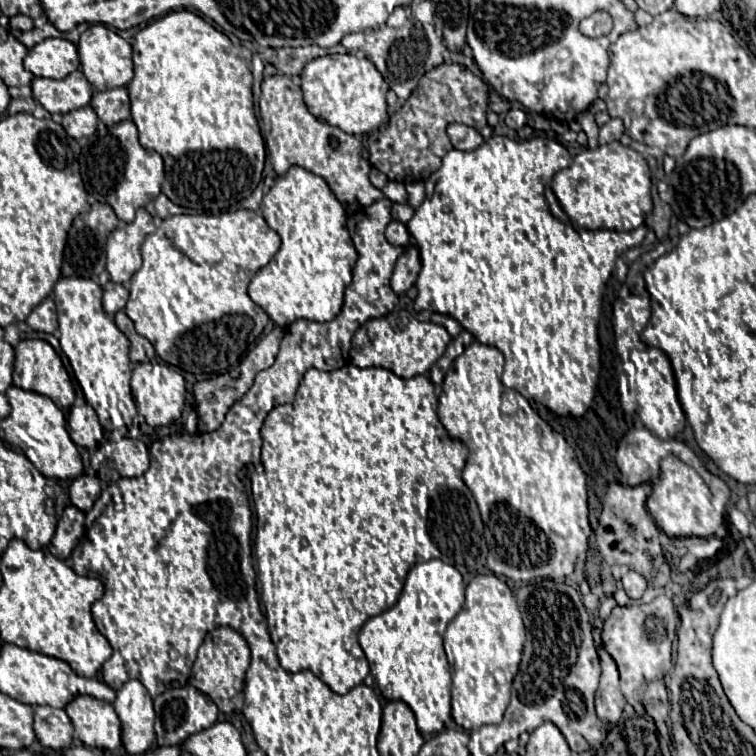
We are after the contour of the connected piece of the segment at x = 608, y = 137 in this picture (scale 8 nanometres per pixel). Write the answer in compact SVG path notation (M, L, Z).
M611 119L609 123L605 123L599 131L599 143L611 143L611 141L619 141L623 135L623 121L619 119Z

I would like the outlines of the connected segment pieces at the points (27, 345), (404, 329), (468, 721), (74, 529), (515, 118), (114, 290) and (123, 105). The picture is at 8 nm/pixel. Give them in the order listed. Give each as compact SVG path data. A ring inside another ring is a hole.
M25 339L15 347L13 385L49 397L59 409L71 407L73 401L75 401L75 389L71 385L69 373L65 371L65 367L63 367L59 355L55 353L55 349L43 339Z
M391 311L385 317L369 319L363 327L357 329L351 341L351 363L357 367L383 367L393 371L397 377L409 379L423 375L431 365L445 353L451 335L445 327L437 323L421 323L407 311Z
M475 575L465 589L463 609L447 625L445 635L443 635L444 650L450 668L453 669L453 675L451 675L453 719L465 731L475 731L483 725L499 723L503 719L503 713L509 705L511 683L513 683L513 677L519 669L519 661L521 661L521 653L523 653L523 641L525 641L525 625L523 625L515 595L509 589L509 585L495 575Z
M67 505L59 519L57 533L49 543L49 551L59 559L67 559L83 533L85 533L85 513L75 509L73 505Z
M514 108L508 111L505 117L505 124L515 130L523 127L527 122L526 113L518 108Z
M107 283L103 285L103 309L109 313L109 315L115 315L117 311L125 309L125 303L129 299L129 291L119 285L119 283Z
M117 87L117 89L109 89L109 91L93 91L91 107L95 109L99 119L107 127L131 117L127 87Z

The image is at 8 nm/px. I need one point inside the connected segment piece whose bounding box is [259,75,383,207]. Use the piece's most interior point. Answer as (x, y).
(292, 136)

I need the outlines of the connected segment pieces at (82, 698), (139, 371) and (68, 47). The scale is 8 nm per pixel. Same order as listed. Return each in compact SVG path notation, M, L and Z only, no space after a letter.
M75 695L67 705L75 735L87 747L119 749L121 747L121 723L111 703L99 701L89 695Z
M147 361L147 363L137 363L133 367L133 377L131 377L131 389L135 397L137 411L145 417L147 425L151 427L161 427L169 425L171 421L181 417L183 405L185 405L185 379L181 373L173 371L173 367L157 361Z
M43 39L25 57L25 69L35 77L65 79L69 73L79 69L77 47L67 39Z

